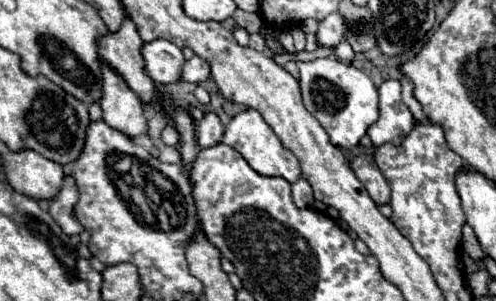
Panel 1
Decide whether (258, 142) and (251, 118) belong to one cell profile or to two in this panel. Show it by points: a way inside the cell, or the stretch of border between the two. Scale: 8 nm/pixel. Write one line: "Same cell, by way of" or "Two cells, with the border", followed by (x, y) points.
Same cell, by way of (257, 129)

